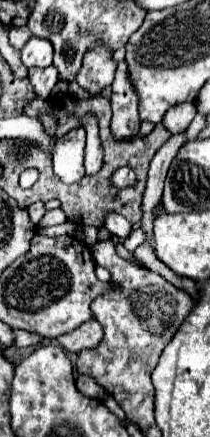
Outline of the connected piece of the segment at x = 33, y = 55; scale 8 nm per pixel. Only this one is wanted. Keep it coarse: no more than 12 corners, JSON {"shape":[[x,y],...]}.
{"shape":[[30,38],[20,52],[22,62],[46,68],[54,48],[46,38]]}

